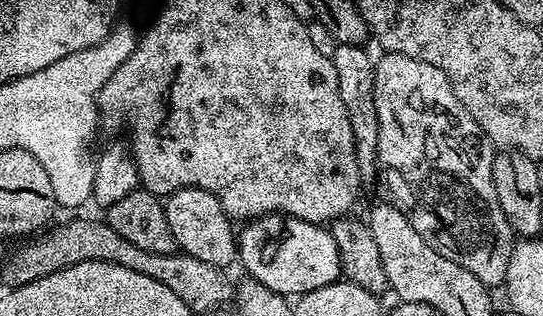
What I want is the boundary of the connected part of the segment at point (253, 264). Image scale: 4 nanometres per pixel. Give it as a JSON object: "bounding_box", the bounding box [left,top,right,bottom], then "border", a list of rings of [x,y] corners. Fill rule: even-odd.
{"bounding_box":[237,214,343,298],"border":[[[276,214],[260,216],[244,228],[247,229],[237,236],[238,263],[243,263],[248,277],[269,286],[277,294],[298,298],[340,279],[343,258],[337,242],[333,242],[333,234],[324,225]]]}

